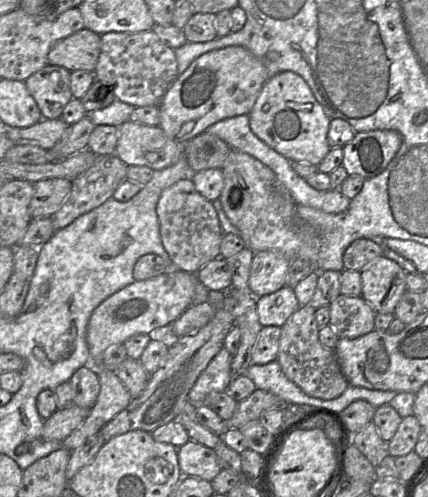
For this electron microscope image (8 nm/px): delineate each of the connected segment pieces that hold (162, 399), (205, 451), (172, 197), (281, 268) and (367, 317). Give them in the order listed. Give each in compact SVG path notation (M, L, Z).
M218 306L213 318L197 333L184 335L169 346L160 367L153 372L142 393L133 398L129 405L100 429L104 441L132 430L152 432L173 421L189 402L189 393L200 374L224 346L224 339L235 325L234 316Z
M194 440L178 448L178 462L184 476L212 481L222 470L215 450Z
M184 178L166 188L156 206L162 244L173 265L196 274L206 263L220 257L223 230L212 202L195 188L191 178Z
M264 250L254 254L248 286L256 297L274 293L286 286L290 261L277 251Z
M340 294L329 309L329 325L339 339L355 339L374 330L376 313L361 296Z

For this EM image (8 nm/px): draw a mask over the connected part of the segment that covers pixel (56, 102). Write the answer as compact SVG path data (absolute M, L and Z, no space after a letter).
M47 64L24 80L37 103L42 119L59 119L67 103L73 98L70 73L62 66Z

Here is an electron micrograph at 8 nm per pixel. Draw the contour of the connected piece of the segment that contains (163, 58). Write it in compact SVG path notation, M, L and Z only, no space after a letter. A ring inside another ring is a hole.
M152 30L107 32L101 35L94 76L113 89L116 100L133 107L158 105L178 76L178 62L175 50L164 44Z

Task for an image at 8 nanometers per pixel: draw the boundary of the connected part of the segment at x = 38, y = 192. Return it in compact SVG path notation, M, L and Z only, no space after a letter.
M50 178L34 184L34 193L30 203L32 219L53 217L67 199L72 181L65 178Z

